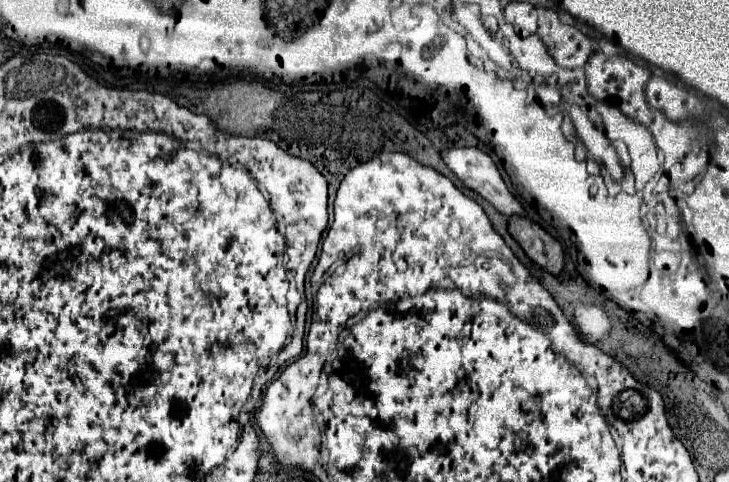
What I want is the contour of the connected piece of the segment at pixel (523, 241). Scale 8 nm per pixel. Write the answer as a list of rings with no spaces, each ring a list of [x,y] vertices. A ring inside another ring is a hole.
[[[511,217],[509,233],[523,247],[527,257],[533,263],[537,263],[541,269],[549,271],[555,277],[559,277],[563,273],[563,269],[565,269],[563,247],[541,225],[533,223],[529,219],[523,219],[523,217]]]

